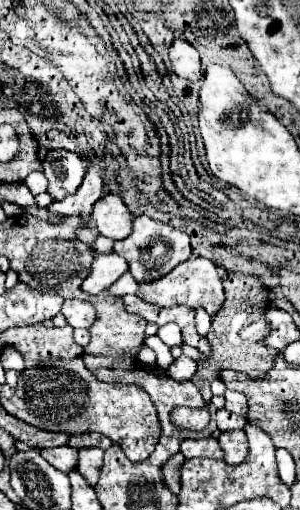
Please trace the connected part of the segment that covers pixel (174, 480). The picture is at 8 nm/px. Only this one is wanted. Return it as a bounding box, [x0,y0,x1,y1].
[162,451,186,493]

